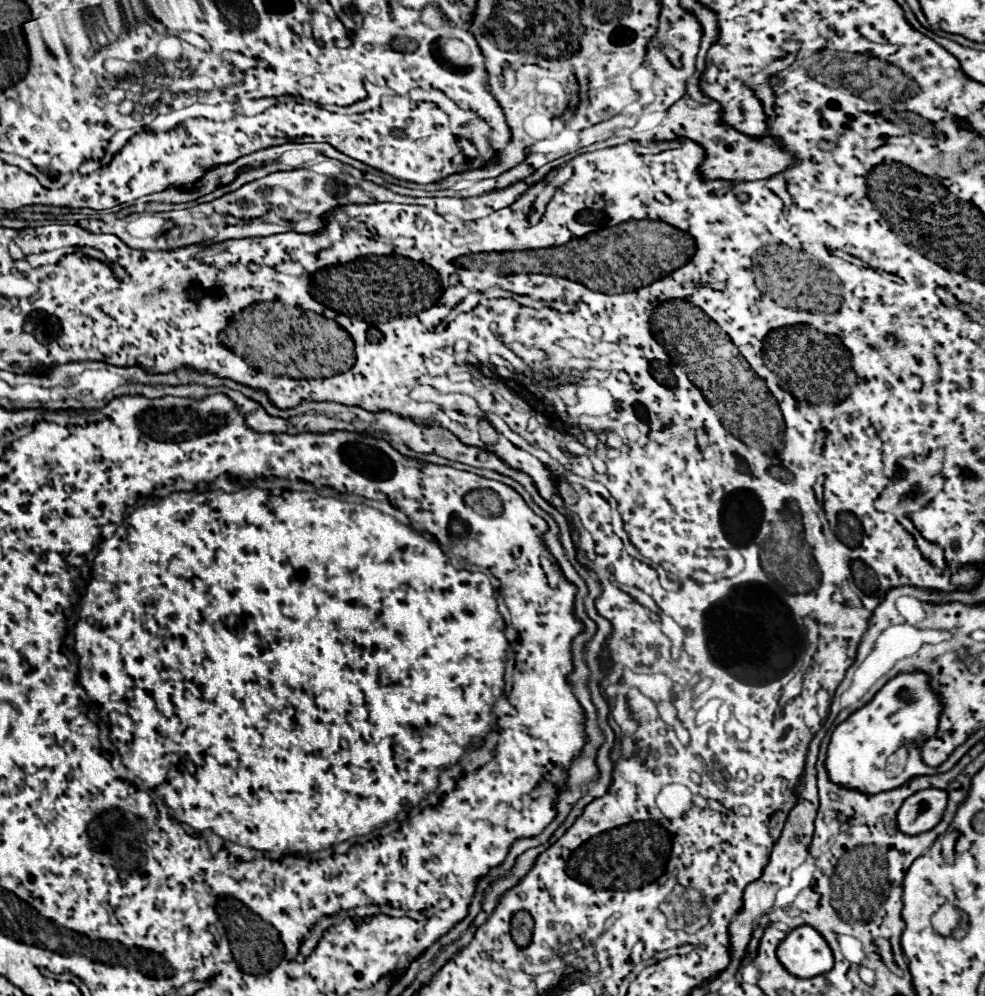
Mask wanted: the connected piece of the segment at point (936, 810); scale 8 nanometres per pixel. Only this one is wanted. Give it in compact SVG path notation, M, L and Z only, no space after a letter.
M927 788L911 794L897 814L897 826L905 834L921 834L943 818L947 808L947 792L939 788Z

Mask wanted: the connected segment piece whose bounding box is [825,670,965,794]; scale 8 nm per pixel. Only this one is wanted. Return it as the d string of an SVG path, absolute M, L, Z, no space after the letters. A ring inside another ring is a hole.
M915 670L915 672L909 672L909 674L897 674L873 696L873 700L869 704L865 704L863 708L853 712L843 724L839 724L835 728L835 732L831 736L829 750L827 750L827 760L825 760L825 766L829 770L829 778L835 784L841 784L841 786L859 788L861 792L867 792L867 794L877 794L877 792L883 792L883 790L893 790L893 788L905 784L907 780L911 780L913 776L939 774L939 772L949 770L965 754L965 744L961 748L957 748L949 756L949 760L945 764L941 764L939 768L927 766L921 760L921 750L911 748L905 770L895 778L885 776L887 756L893 750L897 750L897 746L905 738L913 740L915 736L933 736L941 714L943 714L943 702L939 700L939 694L931 688L931 676L927 676L927 672ZM893 682L905 682L907 686L901 688L901 692L907 690L911 694L911 700L903 700L901 692L897 696L893 696Z

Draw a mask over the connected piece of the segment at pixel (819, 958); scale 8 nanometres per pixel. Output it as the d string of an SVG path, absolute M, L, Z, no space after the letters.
M799 926L777 948L779 962L797 978L813 978L833 968L833 952L827 940L811 926Z

